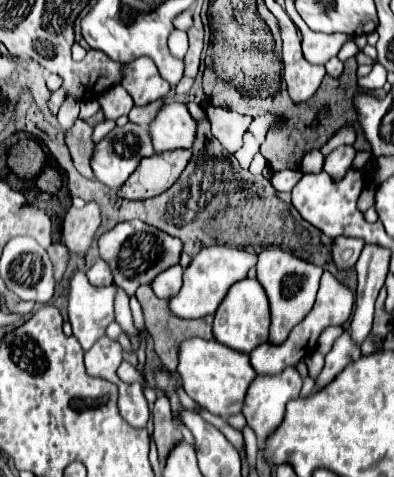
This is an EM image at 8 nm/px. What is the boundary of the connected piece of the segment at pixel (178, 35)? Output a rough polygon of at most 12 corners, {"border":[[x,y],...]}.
{"border":[[173,29],[168,46],[175,57],[187,53],[187,35]]}

